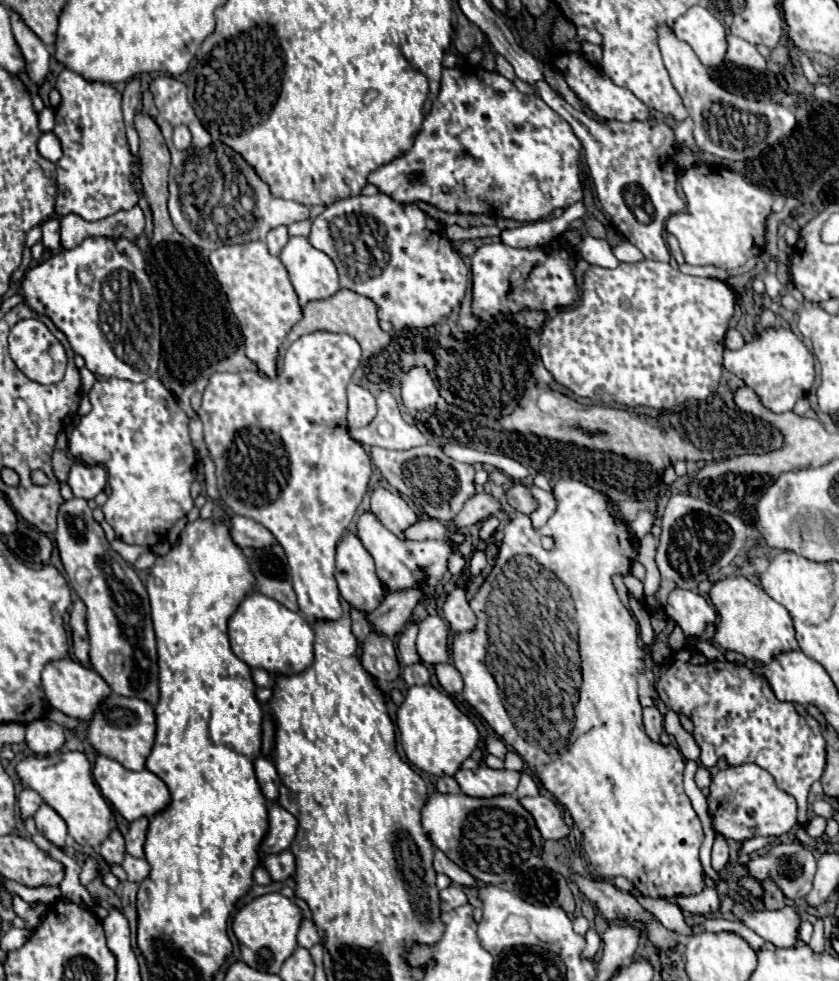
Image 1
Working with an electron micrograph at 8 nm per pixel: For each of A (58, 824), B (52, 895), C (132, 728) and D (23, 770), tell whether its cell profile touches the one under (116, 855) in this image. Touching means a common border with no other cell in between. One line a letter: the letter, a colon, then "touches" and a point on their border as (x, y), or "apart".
A: apart
B: apart
C: apart
D: touches (106, 837)

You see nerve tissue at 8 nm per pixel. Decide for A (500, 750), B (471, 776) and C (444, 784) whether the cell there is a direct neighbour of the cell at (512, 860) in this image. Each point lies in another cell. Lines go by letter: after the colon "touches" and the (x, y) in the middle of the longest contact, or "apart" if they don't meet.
A: apart
B: touches (485, 797)
C: touches (447, 792)

